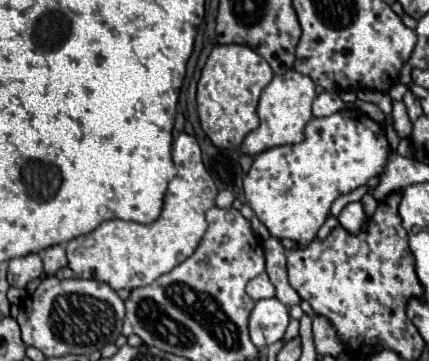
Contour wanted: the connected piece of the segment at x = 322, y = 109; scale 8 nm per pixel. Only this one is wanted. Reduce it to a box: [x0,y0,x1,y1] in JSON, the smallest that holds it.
[312,91,344,117]

